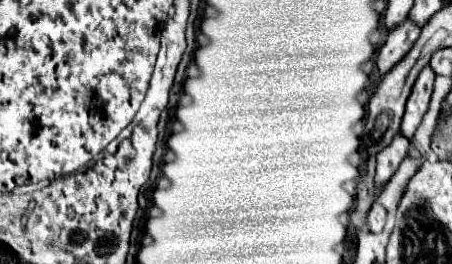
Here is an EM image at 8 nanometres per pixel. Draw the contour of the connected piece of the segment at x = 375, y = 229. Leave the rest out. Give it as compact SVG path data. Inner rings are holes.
M374 203L368 213L368 227L372 233L380 233L386 225L386 209L380 203Z

